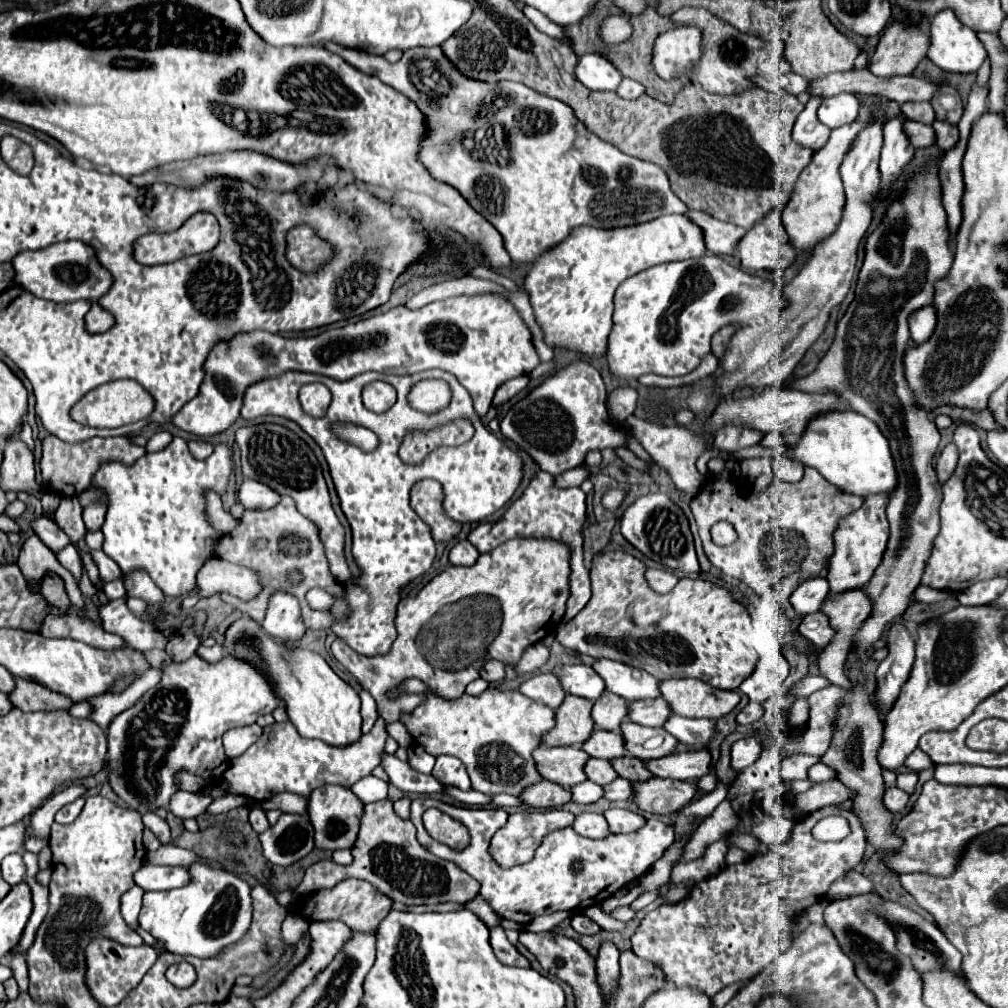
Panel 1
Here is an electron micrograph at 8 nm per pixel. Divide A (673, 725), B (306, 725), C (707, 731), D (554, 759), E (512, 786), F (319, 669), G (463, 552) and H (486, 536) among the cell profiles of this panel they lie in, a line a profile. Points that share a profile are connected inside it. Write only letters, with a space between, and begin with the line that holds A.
A C
B F
D
E
G
H

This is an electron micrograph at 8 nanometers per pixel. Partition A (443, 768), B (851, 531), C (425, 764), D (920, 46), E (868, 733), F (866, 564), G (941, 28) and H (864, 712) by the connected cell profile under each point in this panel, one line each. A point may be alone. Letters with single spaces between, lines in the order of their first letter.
A
B F
C
D
E H
G

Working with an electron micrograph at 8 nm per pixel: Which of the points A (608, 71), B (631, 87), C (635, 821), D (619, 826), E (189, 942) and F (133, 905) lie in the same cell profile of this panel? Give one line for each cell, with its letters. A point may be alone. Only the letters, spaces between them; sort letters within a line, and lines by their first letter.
A
B
C D
E
F

